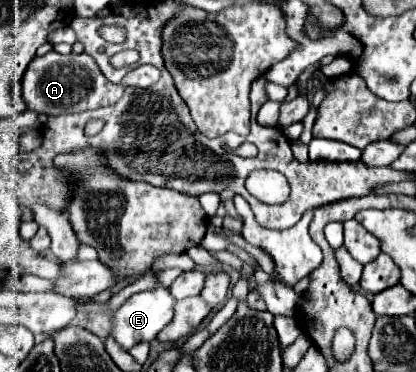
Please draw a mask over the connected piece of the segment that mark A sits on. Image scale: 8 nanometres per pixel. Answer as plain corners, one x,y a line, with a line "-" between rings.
56,51
46,53
44,57
36,57
26,75
20,79
20,97
26,101
26,107
44,113
44,115
62,115
62,113
78,113
82,109
98,109
114,105
122,99
124,85
110,83
104,75
96,73
96,63
86,53
80,55
60,55

